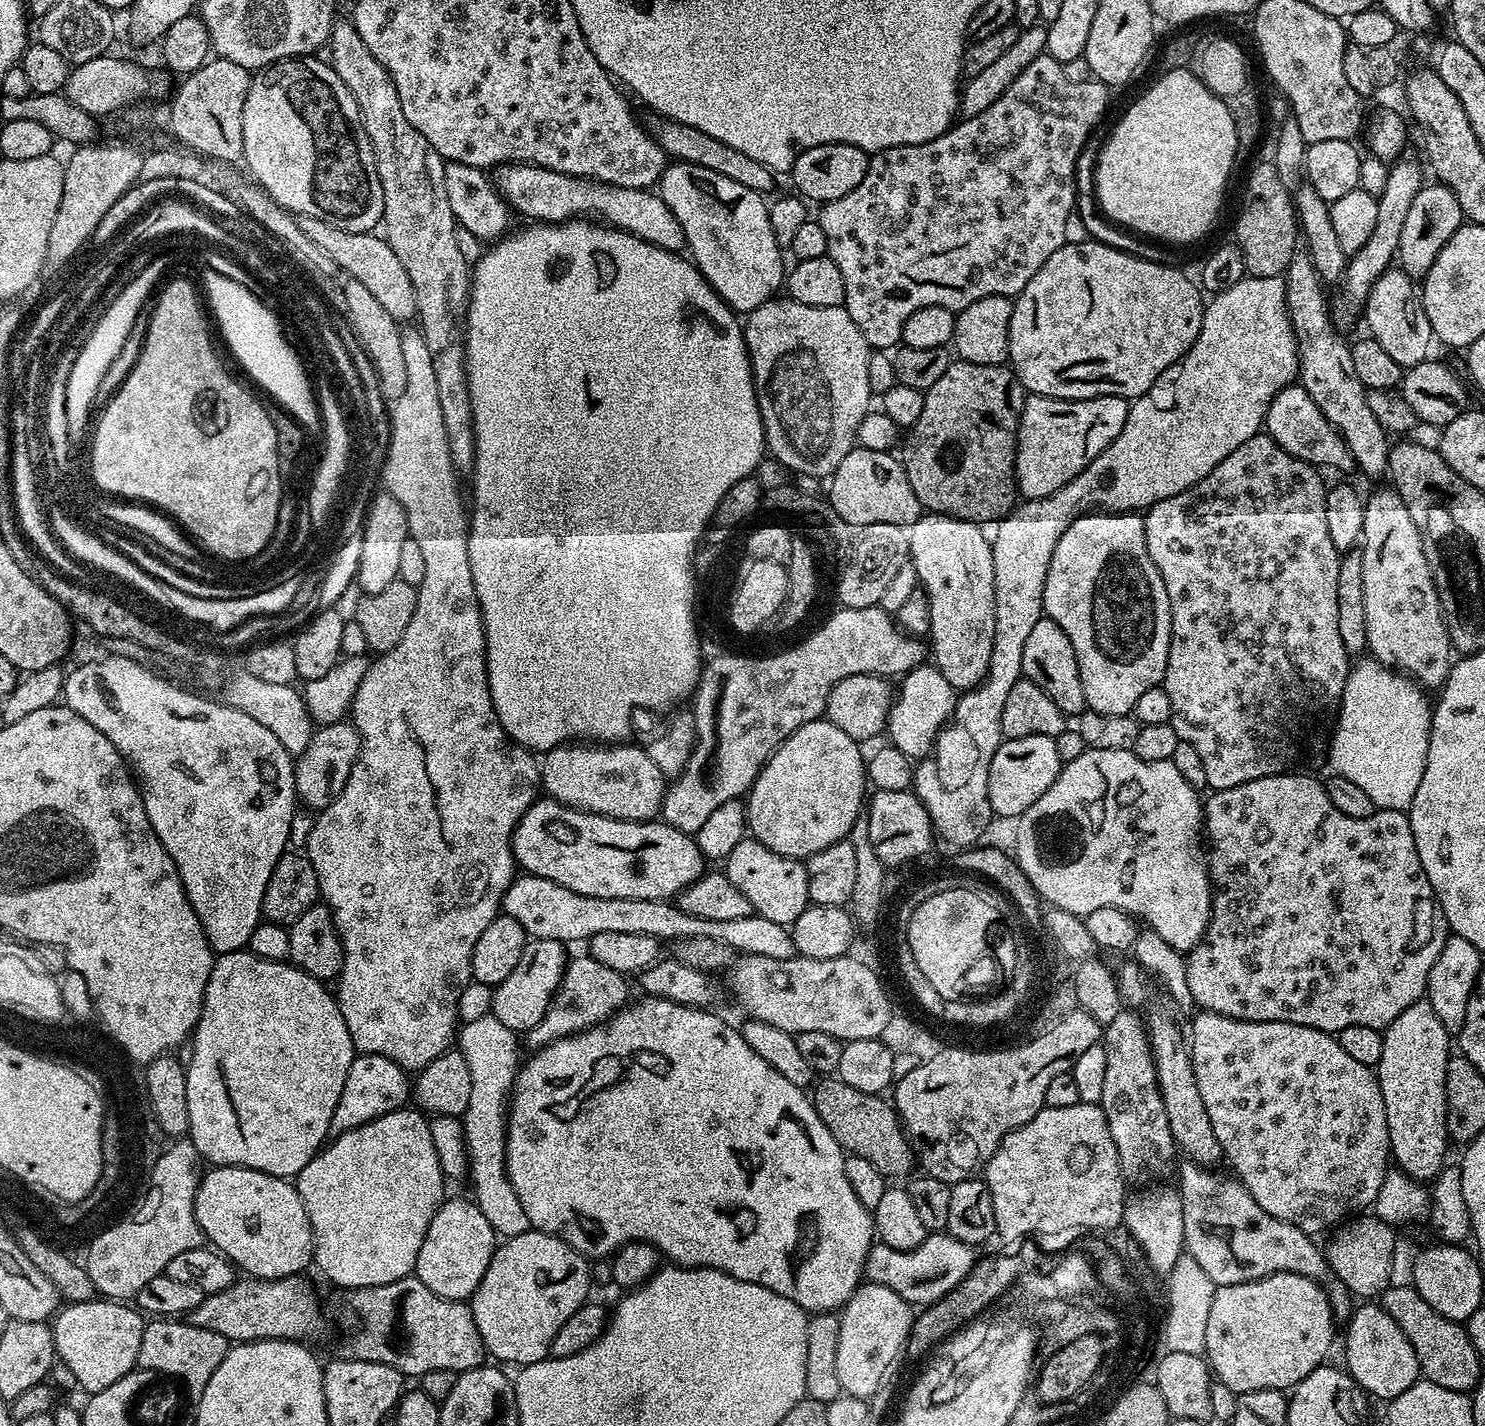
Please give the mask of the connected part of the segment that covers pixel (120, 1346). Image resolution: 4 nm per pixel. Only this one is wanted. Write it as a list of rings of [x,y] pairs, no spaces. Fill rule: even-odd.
[[[93,1298],[79,1306],[61,1307],[55,1320],[51,1330],[58,1360],[70,1366],[85,1393],[106,1390],[106,1386],[114,1386],[118,1378],[137,1367],[138,1345],[142,1343],[146,1320],[135,1307],[114,1306],[107,1298]]]

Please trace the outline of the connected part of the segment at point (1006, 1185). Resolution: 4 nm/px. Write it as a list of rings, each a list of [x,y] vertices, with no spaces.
[[[1075,1104],[1074,1106],[1058,1106],[1057,1108],[1046,1108],[1042,1109],[1038,1114],[1034,1114],[1034,1118],[1030,1118],[1030,1122],[1026,1122],[1022,1126],[1018,1126],[1012,1132],[1008,1132],[1006,1134],[1006,1138],[1002,1138],[1002,1142],[998,1146],[998,1150],[994,1150],[994,1154],[988,1159],[988,1165],[984,1167],[984,1171],[982,1173],[982,1179],[985,1184],[987,1184],[988,1189],[990,1190],[990,1196],[994,1198],[994,1222],[996,1223],[996,1236],[998,1240],[1001,1240],[1002,1243],[1005,1244],[1003,1246],[1008,1250],[1016,1250],[1024,1244],[1025,1241],[1035,1241],[1039,1242],[1042,1245],[1043,1251],[1048,1254],[1060,1254],[1065,1250],[1071,1249],[1073,1245],[1077,1243],[1085,1234],[1095,1233],[1097,1230],[1104,1230],[1100,1228],[1120,1228],[1123,1218],[1124,1218],[1124,1206],[1126,1199],[1126,1191],[1124,1192],[1124,1187],[1126,1187],[1126,1181],[1124,1175],[1122,1174],[1122,1170],[1120,1169],[1120,1163],[1118,1162],[1118,1150],[1114,1146],[1114,1138],[1110,1138],[1110,1126],[1106,1122],[1106,1114],[1100,1108],[1099,1104]]]

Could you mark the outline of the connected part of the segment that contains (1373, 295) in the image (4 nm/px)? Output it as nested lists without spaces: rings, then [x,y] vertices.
[[[1398,266],[1388,268],[1371,287],[1362,309],[1363,319],[1370,330],[1371,339],[1403,369],[1410,369],[1429,357],[1430,344],[1434,342],[1430,320],[1426,316],[1423,301],[1413,277]]]

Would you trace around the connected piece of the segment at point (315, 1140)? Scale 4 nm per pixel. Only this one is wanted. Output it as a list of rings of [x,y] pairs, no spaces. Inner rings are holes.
[[[221,952],[213,959],[210,970],[210,982],[206,982],[206,994],[202,1002],[202,1014],[196,1023],[196,1031],[190,1037],[192,1057],[186,1060],[186,1110],[190,1110],[190,1126],[188,1136],[197,1153],[204,1156],[212,1166],[233,1164],[250,1170],[262,1170],[271,1176],[295,1178],[315,1158],[316,1153],[325,1147],[332,1132],[334,1106],[338,1106],[338,1098],[342,1094],[342,1086],[346,1086],[346,1074],[350,1070],[352,1060],[358,1055],[352,1045],[350,1030],[346,1030],[346,1018],[342,1018],[342,1010],[338,1006],[335,995],[326,989],[325,981],[315,980],[301,968],[283,960],[267,960],[258,958],[253,952]]]

